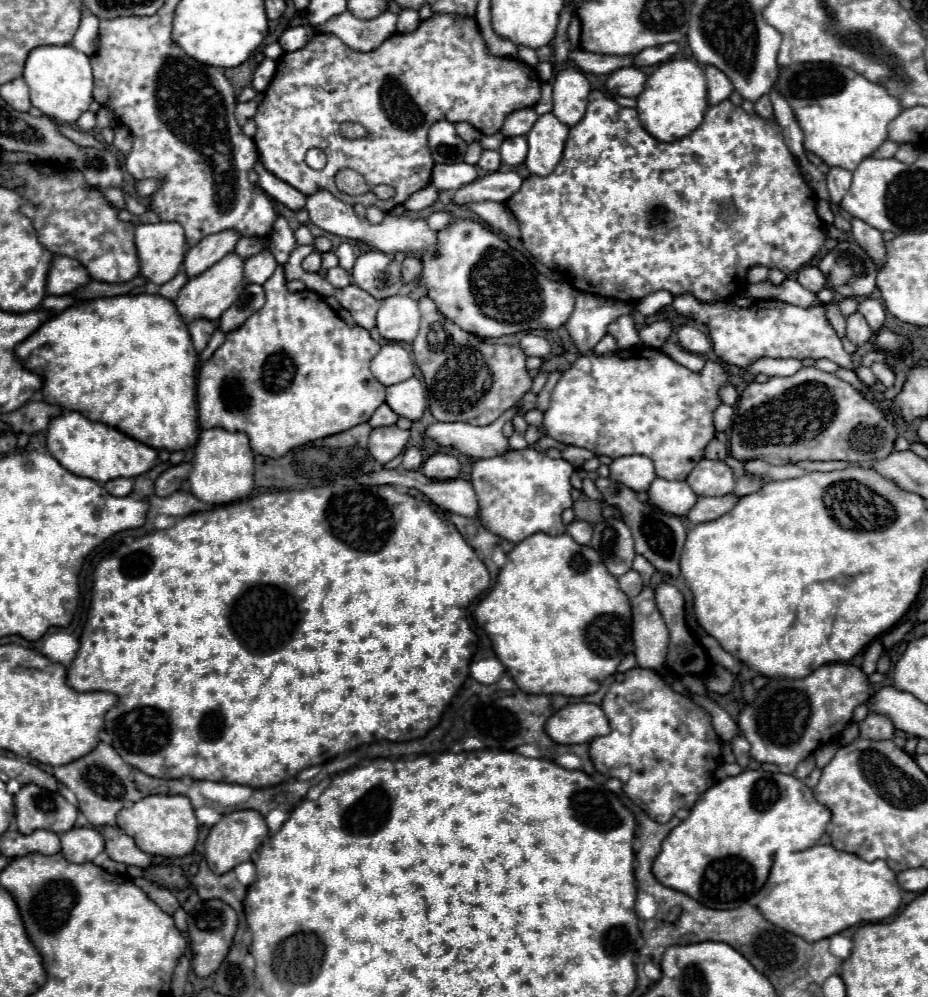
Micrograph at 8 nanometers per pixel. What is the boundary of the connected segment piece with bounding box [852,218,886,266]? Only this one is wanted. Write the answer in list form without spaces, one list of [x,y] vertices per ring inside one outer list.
[[[854,218],[852,220],[852,236],[854,240],[868,252],[868,256],[872,256],[872,260],[880,266],[884,262],[884,252],[886,248],[882,246],[884,240],[882,240],[882,232],[868,226],[866,222]]]

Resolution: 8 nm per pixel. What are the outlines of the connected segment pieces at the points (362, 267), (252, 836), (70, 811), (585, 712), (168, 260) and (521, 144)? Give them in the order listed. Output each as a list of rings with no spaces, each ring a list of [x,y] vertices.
[[[364,252],[356,258],[352,268],[354,284],[382,300],[400,292],[404,280],[400,276],[400,264],[384,252]]]
[[[236,810],[226,814],[216,826],[212,826],[204,848],[206,848],[206,860],[212,872],[228,872],[240,862],[250,860],[250,856],[256,852],[256,848],[266,840],[268,826],[260,812],[256,810]]]
[[[26,784],[20,788],[14,800],[16,822],[22,834],[32,834],[40,828],[62,834],[76,824],[78,808],[70,804],[60,792],[50,792],[36,784]]]
[[[576,702],[560,708],[548,718],[548,736],[558,744],[584,744],[610,732],[610,724],[600,706]]]
[[[178,222],[140,224],[136,228],[140,274],[154,284],[172,280],[186,256],[184,228]]]
[[[514,136],[514,138],[506,138],[502,148],[500,148],[500,156],[502,162],[508,166],[518,166],[526,160],[528,154],[528,142],[526,136]]]

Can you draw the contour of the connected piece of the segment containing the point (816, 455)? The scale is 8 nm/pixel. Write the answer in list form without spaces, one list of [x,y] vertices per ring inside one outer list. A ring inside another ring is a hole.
[[[804,366],[794,376],[788,378],[772,376],[764,384],[750,382],[744,388],[738,400],[736,418],[730,434],[730,454],[740,462],[770,454],[770,464],[780,464],[780,458],[792,464],[800,460],[848,460],[848,458],[850,458],[848,462],[872,462],[892,454],[898,436],[900,432],[894,426],[894,422],[890,422],[878,406],[866,400],[862,392],[858,392],[848,382],[840,380],[834,374],[822,372],[816,366]]]

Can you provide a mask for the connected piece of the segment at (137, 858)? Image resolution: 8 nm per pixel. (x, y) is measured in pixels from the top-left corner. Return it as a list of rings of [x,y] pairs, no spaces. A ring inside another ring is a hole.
[[[106,826],[104,840],[106,840],[106,852],[112,860],[128,866],[138,866],[138,868],[148,868],[152,864],[152,854],[142,852],[136,846],[134,838],[120,832],[118,826]]]

